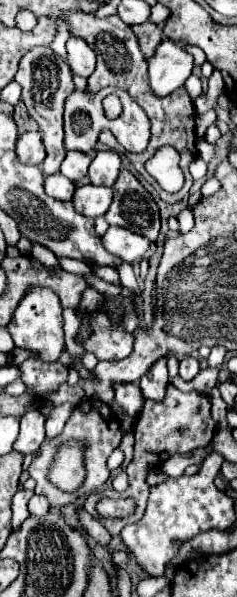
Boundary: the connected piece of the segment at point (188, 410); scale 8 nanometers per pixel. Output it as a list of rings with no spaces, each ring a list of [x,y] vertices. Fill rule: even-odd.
[[[167,386],[167,394],[163,398],[163,402],[151,402],[145,400],[143,410],[137,414],[135,418],[135,456],[131,460],[131,464],[127,466],[127,476],[129,476],[129,488],[125,492],[113,492],[111,490],[111,498],[133,498],[137,502],[137,510],[131,518],[123,518],[123,520],[105,520],[99,518],[95,512],[95,504],[97,500],[103,498],[103,494],[95,492],[89,494],[85,500],[85,510],[93,514],[93,518],[101,520],[105,524],[105,528],[109,530],[111,536],[119,536],[123,526],[137,522],[143,512],[145,512],[145,504],[147,504],[147,496],[149,496],[149,484],[147,484],[147,476],[151,472],[151,464],[157,464],[159,460],[167,460],[171,454],[179,454],[179,452],[191,452],[195,448],[205,448],[215,432],[215,422],[211,420],[211,402],[205,394],[197,394],[197,392],[189,392],[183,394],[179,388],[175,386]]]

